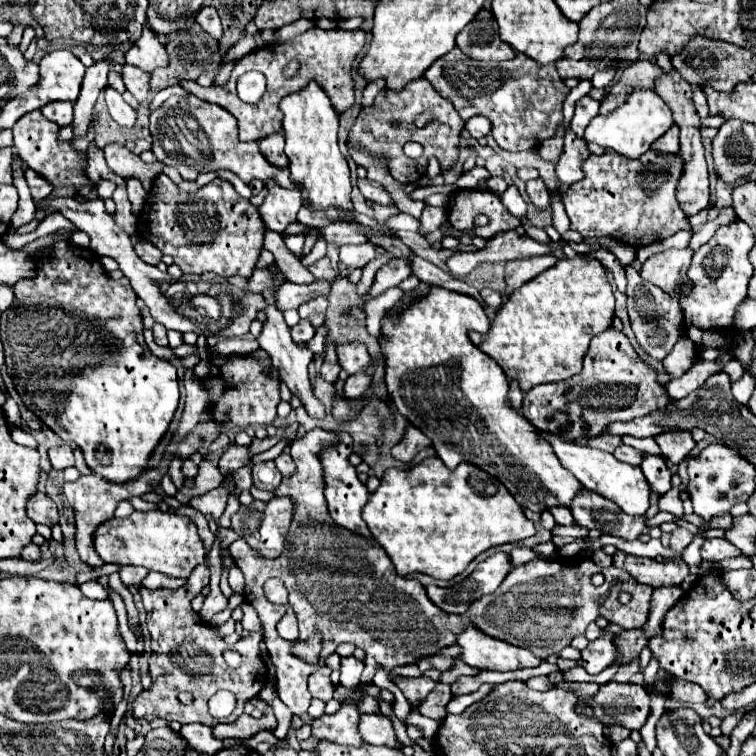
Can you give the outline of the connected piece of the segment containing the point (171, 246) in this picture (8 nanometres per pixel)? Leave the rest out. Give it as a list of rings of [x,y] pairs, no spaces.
[[[223,182],[219,188],[221,190],[217,202],[205,200],[201,204],[181,206],[179,198],[149,200],[139,214],[137,234],[143,240],[155,244],[163,254],[173,256],[175,264],[185,274],[215,272],[225,278],[249,278],[263,250],[263,220],[259,220],[257,208],[249,204],[249,200],[243,200],[231,184]]]

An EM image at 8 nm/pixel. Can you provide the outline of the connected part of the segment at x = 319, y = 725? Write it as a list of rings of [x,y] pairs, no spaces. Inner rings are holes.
[[[365,674],[359,688],[355,690],[355,694],[341,704],[341,710],[337,714],[331,714],[331,716],[323,714],[323,716],[311,720],[311,736],[315,740],[327,740],[333,744],[360,747],[363,740],[357,736],[357,726],[359,726],[361,716],[357,710],[357,702],[363,698],[361,690],[369,684],[371,684],[371,680],[367,680],[367,674]],[[349,708],[355,708],[355,712],[345,712]]]

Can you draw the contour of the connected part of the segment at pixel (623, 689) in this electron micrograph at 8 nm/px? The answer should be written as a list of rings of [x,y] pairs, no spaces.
[[[607,682],[599,692],[575,704],[575,712],[581,716],[591,716],[601,724],[619,724],[629,730],[639,730],[649,716],[649,694],[639,684],[617,684]]]

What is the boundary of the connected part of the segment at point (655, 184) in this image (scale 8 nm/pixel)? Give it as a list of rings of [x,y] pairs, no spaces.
[[[605,150],[603,156],[591,154],[583,164],[583,180],[571,184],[565,194],[565,210],[571,220],[571,230],[581,232],[585,238],[595,236],[611,236],[623,244],[629,246],[647,246],[655,240],[663,240],[673,236],[677,230],[691,230],[687,216],[679,208],[679,202],[675,198],[675,186],[681,176],[683,162],[675,154],[659,154],[655,150],[643,154],[639,160],[627,160],[619,156],[617,152]]]

